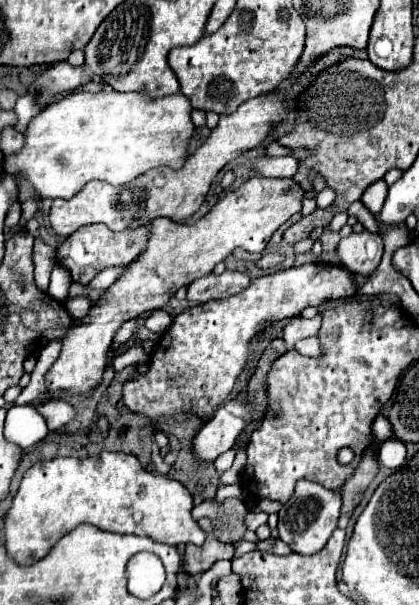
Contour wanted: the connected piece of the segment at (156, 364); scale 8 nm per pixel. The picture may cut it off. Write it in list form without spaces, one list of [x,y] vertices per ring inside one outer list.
[[[309,263],[263,275],[237,295],[189,307],[175,317],[169,331],[151,351],[149,371],[123,385],[123,403],[153,421],[183,413],[207,421],[233,393],[237,377],[247,367],[249,343],[261,333],[263,325],[293,319],[309,305],[319,307],[331,299],[351,297],[355,291],[353,275],[347,269]]]

